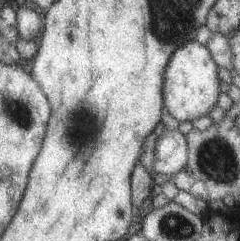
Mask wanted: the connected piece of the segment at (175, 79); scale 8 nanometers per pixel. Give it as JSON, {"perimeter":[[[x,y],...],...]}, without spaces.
{"perimeter":[[[192,41],[180,46],[172,54],[164,73],[162,87],[164,108],[180,123],[188,120],[192,122],[201,116],[208,116],[218,104],[218,96],[221,93],[218,68],[218,64],[214,62],[212,54],[205,45]]]}

